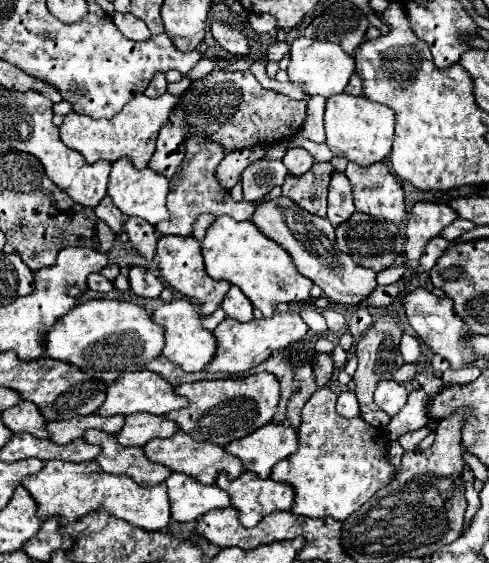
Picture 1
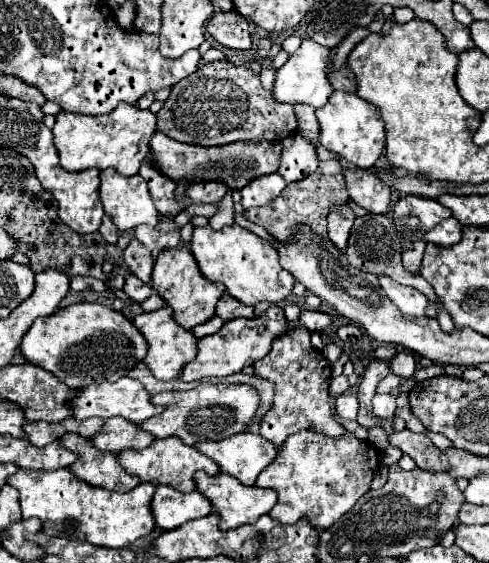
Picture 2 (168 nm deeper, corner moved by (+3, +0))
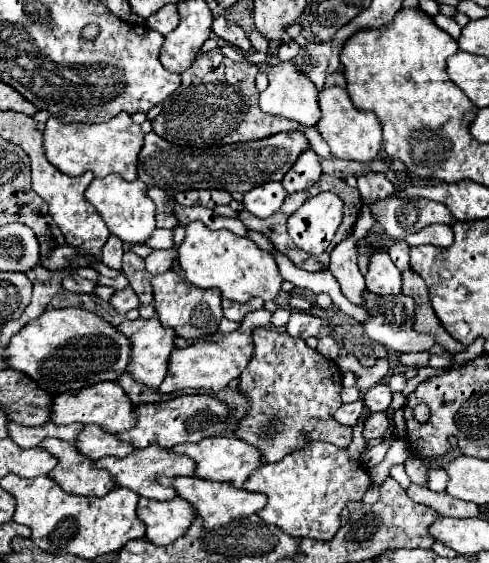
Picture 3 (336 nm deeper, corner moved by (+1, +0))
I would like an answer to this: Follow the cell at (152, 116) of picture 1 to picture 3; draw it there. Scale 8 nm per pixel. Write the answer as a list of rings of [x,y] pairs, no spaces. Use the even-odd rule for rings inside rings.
[[[119,113],[115,115],[115,119],[99,125],[93,123],[65,125],[59,123],[55,117],[49,117],[43,129],[43,151],[47,161],[71,177],[91,171],[95,177],[117,173],[125,181],[133,181],[137,177],[137,155],[141,147],[143,147],[141,127],[135,125],[127,113]]]

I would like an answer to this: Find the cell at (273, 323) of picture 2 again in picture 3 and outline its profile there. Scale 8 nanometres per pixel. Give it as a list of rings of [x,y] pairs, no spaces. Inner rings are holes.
[[[265,309],[253,311],[241,321],[241,327],[233,333],[215,333],[203,339],[197,339],[193,345],[185,349],[175,349],[169,355],[169,367],[167,377],[159,385],[157,393],[175,393],[181,389],[209,389],[209,391],[221,391],[237,379],[243,373],[243,367],[247,367],[251,359],[251,331],[255,327],[267,327],[271,321],[271,313]]]

